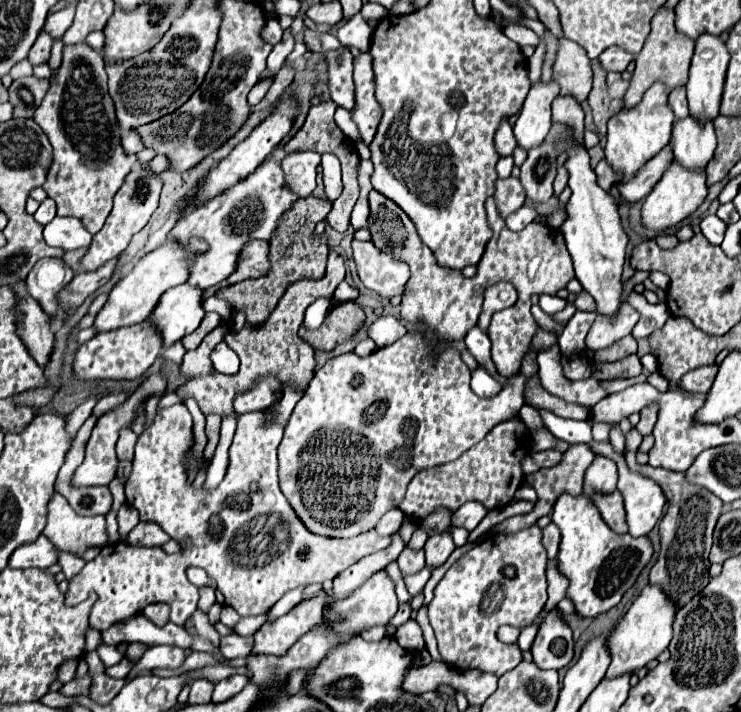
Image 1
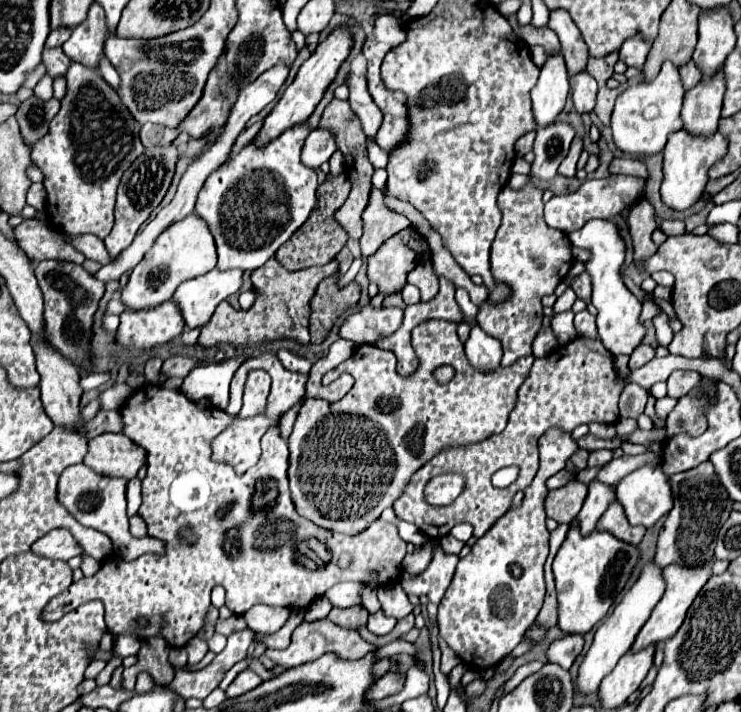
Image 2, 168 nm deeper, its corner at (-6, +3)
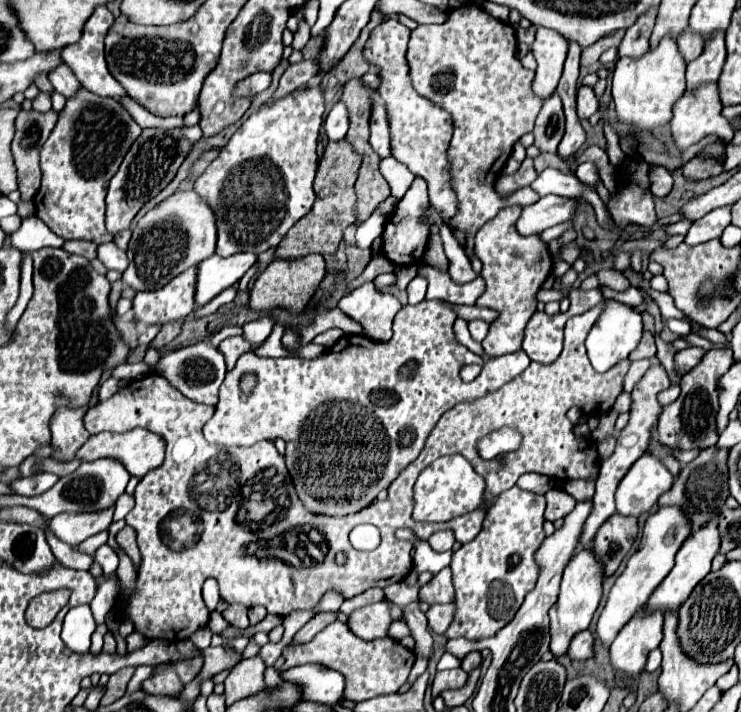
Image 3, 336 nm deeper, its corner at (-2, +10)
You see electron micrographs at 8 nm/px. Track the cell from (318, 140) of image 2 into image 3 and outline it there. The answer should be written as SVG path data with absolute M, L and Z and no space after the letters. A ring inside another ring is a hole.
M337 102L331 112L327 114L325 122L323 122L323 130L325 130L325 138L329 142L337 142L347 134L349 128L349 118L347 118L347 108L343 106L343 102Z

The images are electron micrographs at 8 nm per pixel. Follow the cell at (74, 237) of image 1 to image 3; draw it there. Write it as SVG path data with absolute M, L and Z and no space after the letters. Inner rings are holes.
M113 240L97 246L97 258L105 264L105 268L113 268L119 272L127 268L127 254L119 250L119 246Z

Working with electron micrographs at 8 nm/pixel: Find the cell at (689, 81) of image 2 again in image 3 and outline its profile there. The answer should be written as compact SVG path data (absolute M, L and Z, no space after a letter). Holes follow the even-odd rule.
M685 30L685 32L677 38L677 46L679 46L679 52L681 52L683 60L685 60L685 62L693 62L695 58L699 58L699 54L703 54L705 42L703 42L703 38L699 38L697 34L691 34L691 30Z

